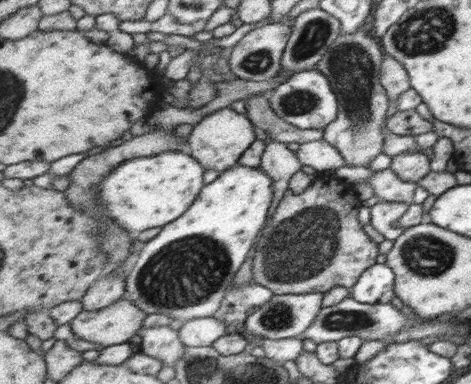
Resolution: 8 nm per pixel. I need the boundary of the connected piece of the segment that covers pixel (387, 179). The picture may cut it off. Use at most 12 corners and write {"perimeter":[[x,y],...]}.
{"perimeter":[[392,167],[358,180],[380,201],[413,204],[418,183],[401,179]]}

